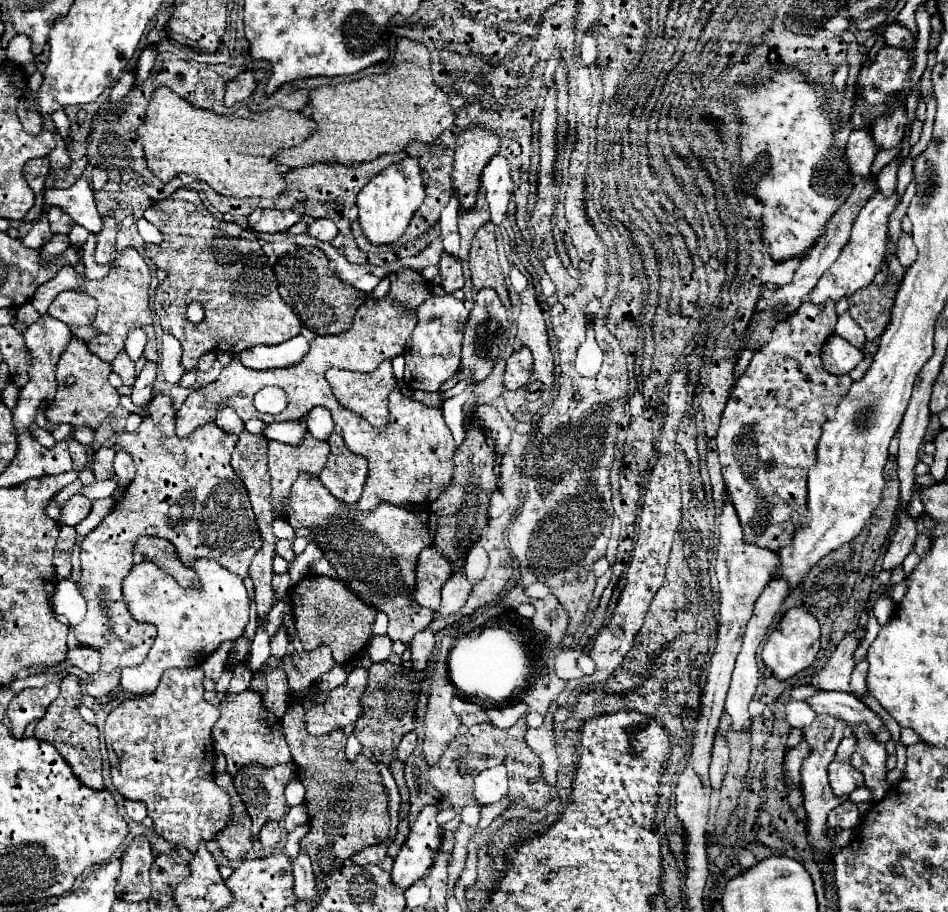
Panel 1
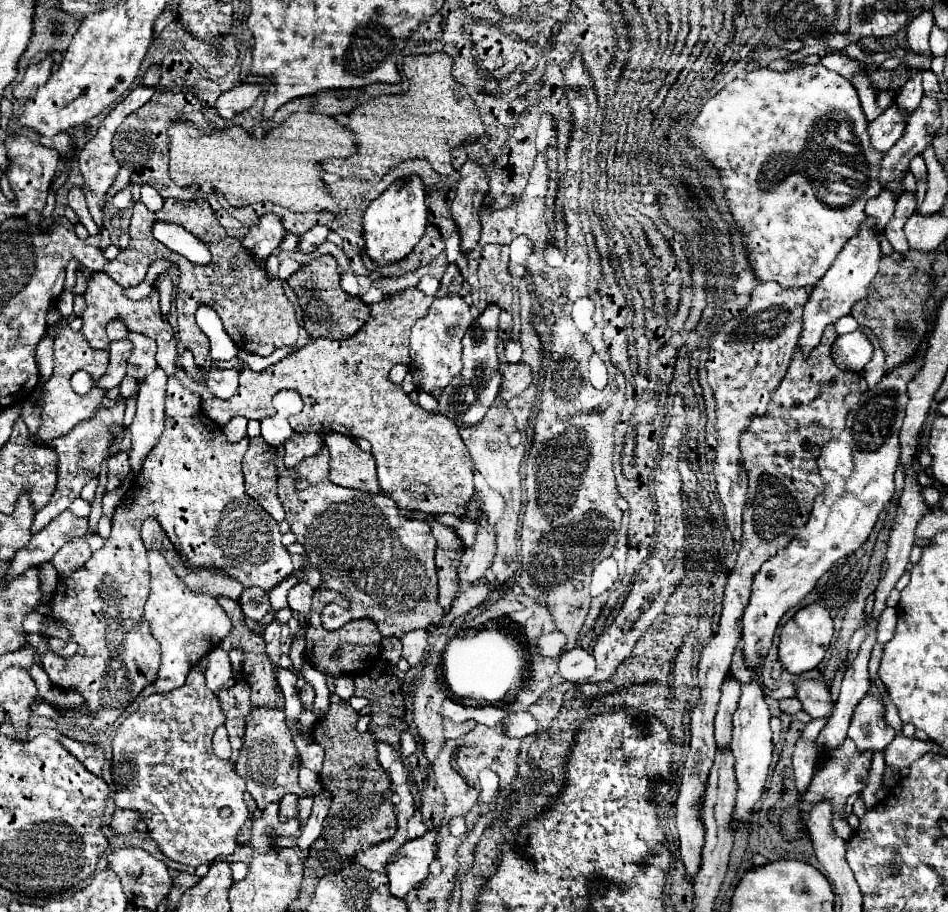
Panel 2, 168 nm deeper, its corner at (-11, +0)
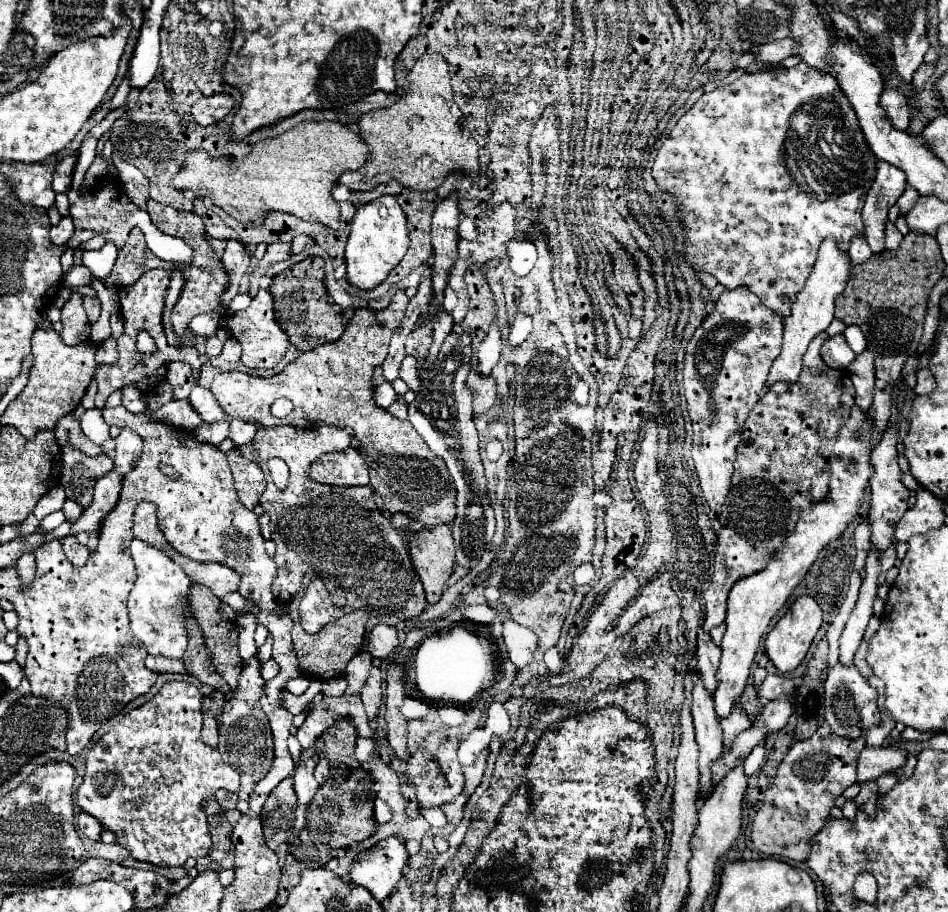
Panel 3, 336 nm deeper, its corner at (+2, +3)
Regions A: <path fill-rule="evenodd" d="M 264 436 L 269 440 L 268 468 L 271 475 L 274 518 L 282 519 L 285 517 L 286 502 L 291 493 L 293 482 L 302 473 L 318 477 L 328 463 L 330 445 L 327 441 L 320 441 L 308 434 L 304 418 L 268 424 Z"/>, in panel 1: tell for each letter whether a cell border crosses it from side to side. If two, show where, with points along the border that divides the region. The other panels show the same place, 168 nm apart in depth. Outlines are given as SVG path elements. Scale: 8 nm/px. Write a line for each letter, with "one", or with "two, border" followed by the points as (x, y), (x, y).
A: two, border (307, 434), (300, 443), (295, 445), (276, 439), (269, 440)

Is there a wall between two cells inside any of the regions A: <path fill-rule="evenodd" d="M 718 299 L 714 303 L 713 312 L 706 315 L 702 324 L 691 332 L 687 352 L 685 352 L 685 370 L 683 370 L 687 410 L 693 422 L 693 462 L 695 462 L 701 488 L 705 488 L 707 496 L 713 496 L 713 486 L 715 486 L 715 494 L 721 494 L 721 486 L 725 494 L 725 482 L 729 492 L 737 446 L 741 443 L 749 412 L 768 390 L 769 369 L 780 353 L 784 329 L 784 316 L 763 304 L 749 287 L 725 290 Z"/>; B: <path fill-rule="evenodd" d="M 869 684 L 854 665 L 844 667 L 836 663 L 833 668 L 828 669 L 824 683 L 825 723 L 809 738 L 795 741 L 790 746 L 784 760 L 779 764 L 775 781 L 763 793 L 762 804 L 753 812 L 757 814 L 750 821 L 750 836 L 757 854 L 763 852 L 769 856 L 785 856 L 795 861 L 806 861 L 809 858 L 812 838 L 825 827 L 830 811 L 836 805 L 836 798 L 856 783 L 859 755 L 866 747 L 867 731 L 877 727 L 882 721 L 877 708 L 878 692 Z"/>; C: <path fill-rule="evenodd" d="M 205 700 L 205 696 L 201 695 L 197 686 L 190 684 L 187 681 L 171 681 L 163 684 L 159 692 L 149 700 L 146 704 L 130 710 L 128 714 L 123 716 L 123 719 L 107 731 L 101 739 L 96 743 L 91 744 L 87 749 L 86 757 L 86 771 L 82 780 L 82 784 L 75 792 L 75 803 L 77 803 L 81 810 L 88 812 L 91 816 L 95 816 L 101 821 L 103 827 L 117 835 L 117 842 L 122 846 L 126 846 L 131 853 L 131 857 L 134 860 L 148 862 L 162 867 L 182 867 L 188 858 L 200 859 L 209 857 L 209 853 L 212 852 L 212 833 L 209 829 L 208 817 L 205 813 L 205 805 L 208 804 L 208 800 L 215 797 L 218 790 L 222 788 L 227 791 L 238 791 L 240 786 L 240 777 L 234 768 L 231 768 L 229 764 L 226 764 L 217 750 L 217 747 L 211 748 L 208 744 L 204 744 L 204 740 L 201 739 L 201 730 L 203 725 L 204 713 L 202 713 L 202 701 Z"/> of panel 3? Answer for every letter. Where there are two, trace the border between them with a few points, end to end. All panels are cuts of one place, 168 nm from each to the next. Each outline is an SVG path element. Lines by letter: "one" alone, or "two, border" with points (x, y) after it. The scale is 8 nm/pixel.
A: one
B: two, border (826, 722), (834, 733), (848, 739), (865, 737)
C: one

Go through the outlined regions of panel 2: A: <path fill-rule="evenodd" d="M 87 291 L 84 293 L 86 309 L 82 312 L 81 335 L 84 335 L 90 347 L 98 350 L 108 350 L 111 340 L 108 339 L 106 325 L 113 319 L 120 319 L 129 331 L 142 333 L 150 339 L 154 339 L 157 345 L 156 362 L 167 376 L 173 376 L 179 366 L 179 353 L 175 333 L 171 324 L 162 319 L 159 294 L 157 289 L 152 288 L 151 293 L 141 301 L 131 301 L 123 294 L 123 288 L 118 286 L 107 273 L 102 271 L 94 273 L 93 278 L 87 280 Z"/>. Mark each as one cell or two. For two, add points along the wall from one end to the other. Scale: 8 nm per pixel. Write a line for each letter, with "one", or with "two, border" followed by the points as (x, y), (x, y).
A: one

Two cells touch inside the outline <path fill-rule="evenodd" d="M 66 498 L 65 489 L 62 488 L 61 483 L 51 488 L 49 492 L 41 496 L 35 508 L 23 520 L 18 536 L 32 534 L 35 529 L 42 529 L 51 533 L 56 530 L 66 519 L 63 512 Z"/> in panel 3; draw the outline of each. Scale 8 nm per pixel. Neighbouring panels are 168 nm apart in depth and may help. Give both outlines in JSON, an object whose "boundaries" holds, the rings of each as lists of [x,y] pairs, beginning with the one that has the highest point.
{"boundaries":[[[[61,483],[51,488],[49,492],[41,496],[35,508],[33,508],[29,516],[23,520],[18,536],[32,534],[35,529],[38,529],[41,520],[43,520],[45,516],[51,514],[51,512],[56,512],[56,510],[63,509],[66,498],[65,489],[62,488]]],[[[63,509],[56,510],[56,512],[51,512],[51,514],[45,516],[41,523],[38,526],[38,529],[42,529],[44,531],[50,531],[51,533],[56,530],[63,522],[65,521],[65,513]]]]}

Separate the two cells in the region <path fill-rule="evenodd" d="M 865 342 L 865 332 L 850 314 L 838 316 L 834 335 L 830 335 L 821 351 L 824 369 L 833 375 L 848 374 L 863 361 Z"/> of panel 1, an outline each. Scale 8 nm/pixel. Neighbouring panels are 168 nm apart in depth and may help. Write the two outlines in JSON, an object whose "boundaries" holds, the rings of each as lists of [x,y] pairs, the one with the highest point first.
{"boundaries":[[[[848,313],[838,316],[834,334],[839,335],[842,339],[851,342],[852,345],[855,345],[855,347],[860,350],[864,348],[864,344],[866,342],[865,332]]],[[[836,334],[830,335],[821,351],[824,369],[833,375],[848,374],[863,358],[862,350]]]]}

